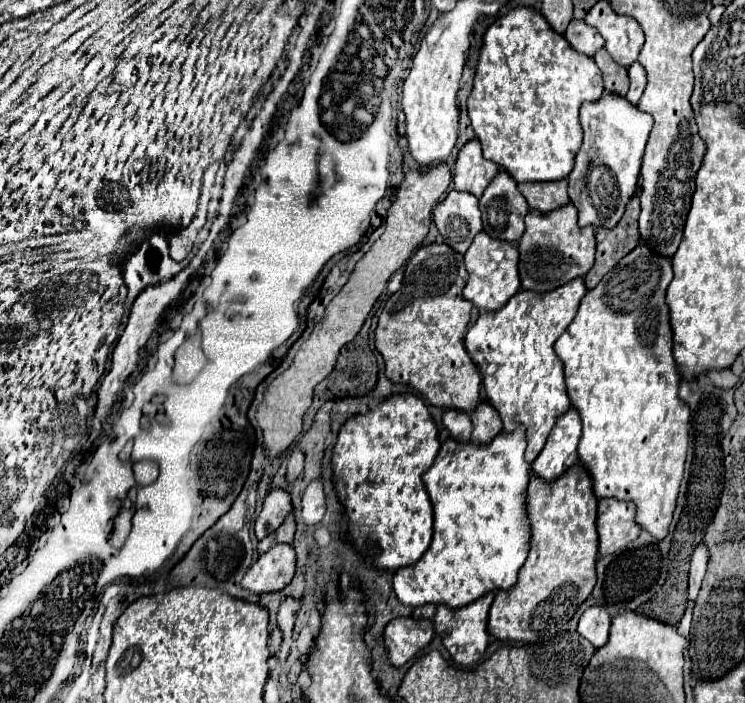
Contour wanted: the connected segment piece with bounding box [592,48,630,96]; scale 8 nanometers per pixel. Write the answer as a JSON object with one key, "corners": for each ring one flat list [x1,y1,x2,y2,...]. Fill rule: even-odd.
{"corners":[[604,48,598,50,592,60,596,62,596,66,598,66,600,72,602,72,606,92,618,94,618,96,626,96,628,84,630,84,630,82,628,82,628,72,626,72,626,68,618,66,618,64,606,54]]}

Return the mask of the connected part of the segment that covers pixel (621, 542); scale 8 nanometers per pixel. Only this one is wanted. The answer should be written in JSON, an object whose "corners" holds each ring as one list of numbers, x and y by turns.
{"corners":[[616,498,598,502,598,554,608,556,638,538,640,528,634,522,634,504]]}

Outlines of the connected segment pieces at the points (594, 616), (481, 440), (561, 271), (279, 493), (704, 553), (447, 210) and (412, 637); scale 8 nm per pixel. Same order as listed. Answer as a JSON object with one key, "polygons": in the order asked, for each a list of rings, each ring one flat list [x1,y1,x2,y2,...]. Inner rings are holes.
{"polygons":[[[592,606,588,608,578,622,578,632,592,642,594,648,600,648,608,642,608,632,610,632,610,614,602,606]],[[480,402,480,406,476,406,474,412,470,412,470,420,474,426,474,432,472,432,474,444,488,444,502,430,498,412,488,402]],[[566,204,550,214,532,210,526,216,526,232,518,242,522,290,550,292,574,278,586,276,586,272,594,266,594,252,596,252,594,226,580,228,576,224,578,220,576,212,578,210,574,210,574,206]],[[282,488,272,490,266,496,260,514,256,516,256,522,254,522,254,534,256,534,256,538,262,540,270,532,278,530,278,526,284,522,284,518,290,514,290,510,292,510,290,494,286,490,282,490]],[[700,542,694,552,692,552,692,558,690,558,690,572,688,572,688,594,690,594,690,600,696,600,698,592,700,592,700,582,704,578,704,572,706,572,706,564,708,564,708,548,704,542]],[[450,190,448,196,434,208,434,224,444,242,464,254,474,236,482,230,478,198,470,192]],[[396,618,384,630,384,644,388,658,394,666,404,666,434,638,434,626,430,620]]]}

